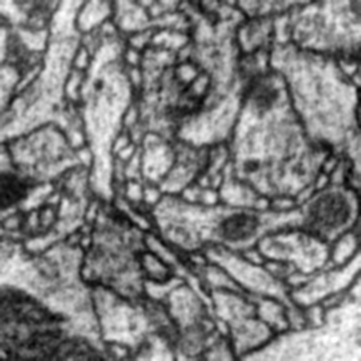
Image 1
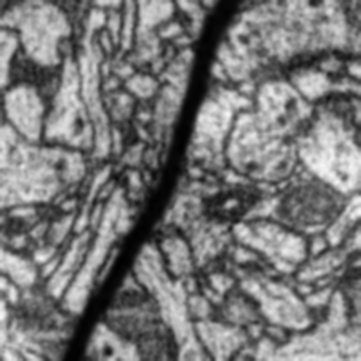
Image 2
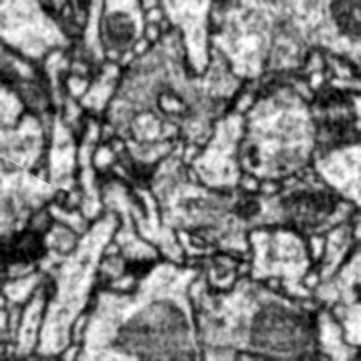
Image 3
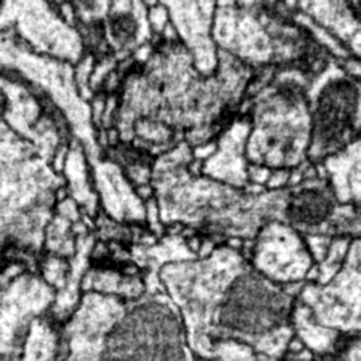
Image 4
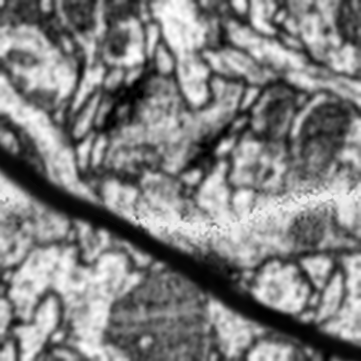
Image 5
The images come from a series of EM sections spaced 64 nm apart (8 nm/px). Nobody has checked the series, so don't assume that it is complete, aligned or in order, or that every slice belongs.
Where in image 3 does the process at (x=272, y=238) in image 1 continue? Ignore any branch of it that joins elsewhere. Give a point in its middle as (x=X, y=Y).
(x=280, y=256)

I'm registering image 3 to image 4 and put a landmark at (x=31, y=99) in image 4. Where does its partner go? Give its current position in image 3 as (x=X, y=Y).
(x=18, y=103)

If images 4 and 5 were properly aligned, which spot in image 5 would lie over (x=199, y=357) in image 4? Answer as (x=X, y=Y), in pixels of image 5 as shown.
(x=223, y=329)

